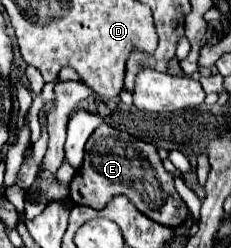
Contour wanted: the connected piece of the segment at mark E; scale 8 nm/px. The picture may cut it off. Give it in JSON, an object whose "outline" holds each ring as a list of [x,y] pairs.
{"outline":[[[101,125],[85,145],[85,161],[69,185],[69,197],[77,205],[103,209],[117,195],[125,195],[143,215],[167,227],[183,225],[189,217],[189,209],[175,191],[175,179],[163,167],[157,147],[109,125]]]}

